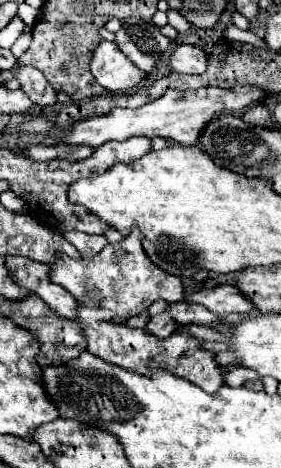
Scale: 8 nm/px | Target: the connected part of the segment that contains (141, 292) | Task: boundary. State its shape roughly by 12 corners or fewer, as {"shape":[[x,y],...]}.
{"shape":[[139,229],[93,259],[63,257],[49,277],[115,323],[157,299],[181,279],[149,261]]}

